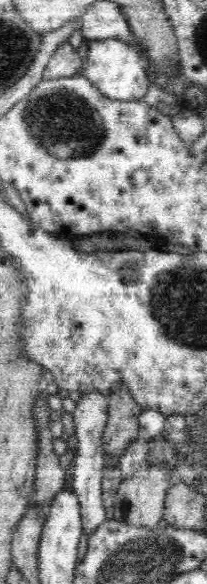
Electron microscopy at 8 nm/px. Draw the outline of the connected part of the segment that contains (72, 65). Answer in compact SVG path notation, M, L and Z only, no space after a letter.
M68 41L55 48L54 54L43 70L42 79L70 78L78 75L82 68L82 59L79 49L75 49Z

